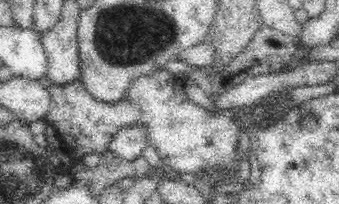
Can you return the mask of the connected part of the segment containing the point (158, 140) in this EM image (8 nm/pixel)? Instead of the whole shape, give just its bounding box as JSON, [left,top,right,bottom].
[42,68,238,174]

